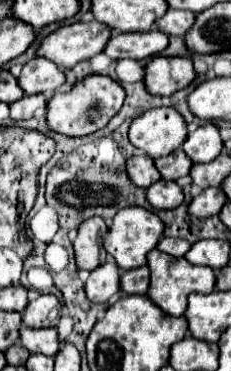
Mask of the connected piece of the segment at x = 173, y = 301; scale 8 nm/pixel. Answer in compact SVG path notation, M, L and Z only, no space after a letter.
M153 249L147 255L147 267L151 271L151 285L147 291L147 297L163 309L167 315L181 317L187 309L187 295L189 293L211 293L215 289L215 271L211 267L201 267L201 265L191 265L185 257L171 257L167 253L161 253Z

